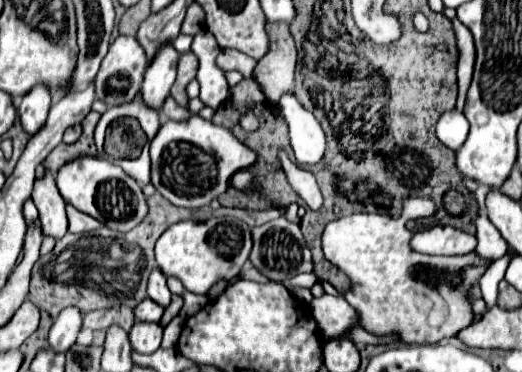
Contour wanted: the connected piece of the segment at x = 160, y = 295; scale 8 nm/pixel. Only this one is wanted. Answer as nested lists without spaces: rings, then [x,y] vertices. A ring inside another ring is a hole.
[[[153,268],[151,276],[149,276],[149,288],[147,288],[147,292],[149,292],[149,298],[151,298],[151,300],[159,302],[161,306],[169,306],[169,302],[171,302],[171,292],[169,292],[169,288],[167,288],[167,278],[165,278],[165,274],[163,274],[159,268]]]

